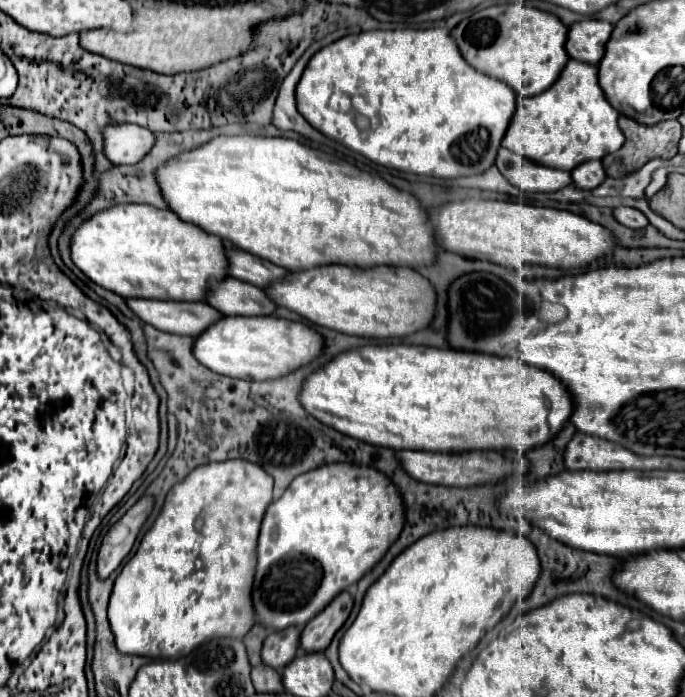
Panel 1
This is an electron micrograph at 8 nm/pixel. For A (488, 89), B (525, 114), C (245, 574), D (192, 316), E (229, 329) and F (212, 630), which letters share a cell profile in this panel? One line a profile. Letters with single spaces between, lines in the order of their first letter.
A
B
C F
D
E

